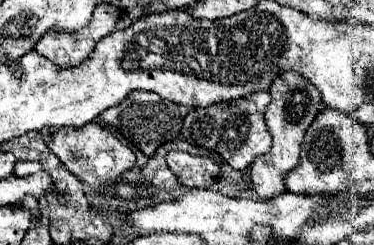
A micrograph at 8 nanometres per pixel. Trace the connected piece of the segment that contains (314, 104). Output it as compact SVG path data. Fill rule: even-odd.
M291 71L281 73L275 79L275 85L271 85L269 93L271 93L271 103L265 111L265 121L271 131L273 145L271 145L271 151L265 153L263 157L257 157L249 169L253 189L259 199L271 199L271 197L277 197L287 191L285 175L299 165L303 135L305 135L307 127L311 125L311 121L317 117L317 113L323 109L319 91L309 81L305 81L303 77L299 77L297 73L291 73Z

